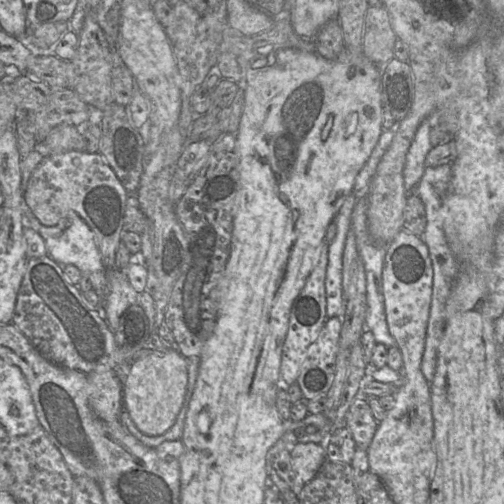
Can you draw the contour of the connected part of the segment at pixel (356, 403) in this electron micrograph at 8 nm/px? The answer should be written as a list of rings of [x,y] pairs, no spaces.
[[[358,391],[346,414],[345,427],[351,432],[356,447],[368,450],[376,433],[379,422],[377,422],[367,403],[368,397]]]

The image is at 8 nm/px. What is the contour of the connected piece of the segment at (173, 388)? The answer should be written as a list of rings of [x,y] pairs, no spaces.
[[[172,346],[162,353],[149,353],[133,360],[123,372],[122,403],[135,426],[142,433],[156,436],[165,433],[175,422],[187,388],[187,361]]]

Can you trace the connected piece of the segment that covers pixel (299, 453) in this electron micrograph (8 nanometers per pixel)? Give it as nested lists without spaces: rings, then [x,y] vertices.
[[[297,443],[290,450],[295,483],[304,486],[311,481],[327,461],[325,449],[318,443]]]

